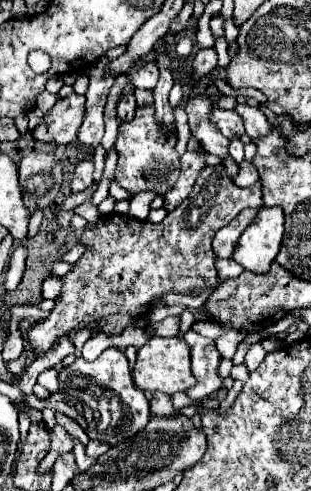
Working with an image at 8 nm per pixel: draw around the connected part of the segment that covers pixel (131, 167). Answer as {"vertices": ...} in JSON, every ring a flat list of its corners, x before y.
{"vertices":[[145,106,145,108,137,108,133,120,123,122,119,126,117,132,117,142,115,142,115,150,117,150,117,168,115,168,115,178,117,182,129,190,131,194,143,192,143,190,151,190,159,196,167,194,177,178,179,178,179,156,175,150,177,144,177,128,173,128,173,138,169,138,169,142,161,142,161,134,165,132,165,126,161,126,155,120,155,110,153,106]]}

